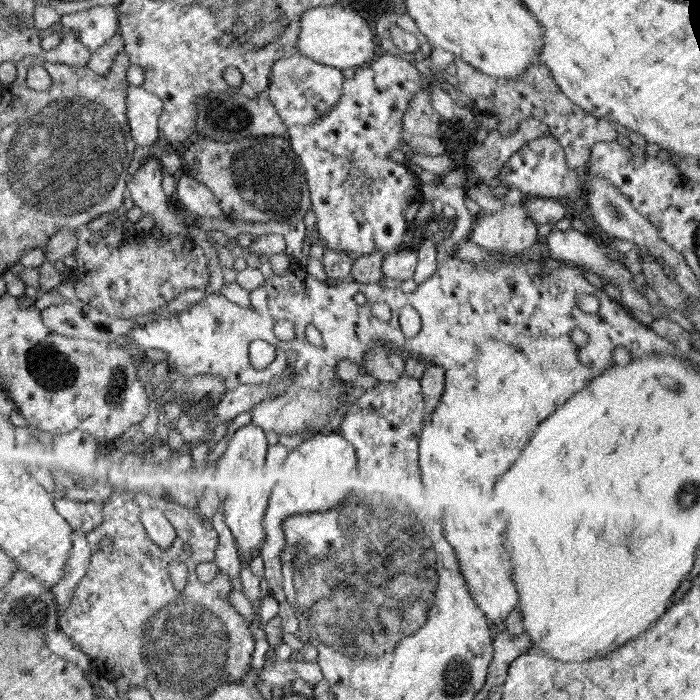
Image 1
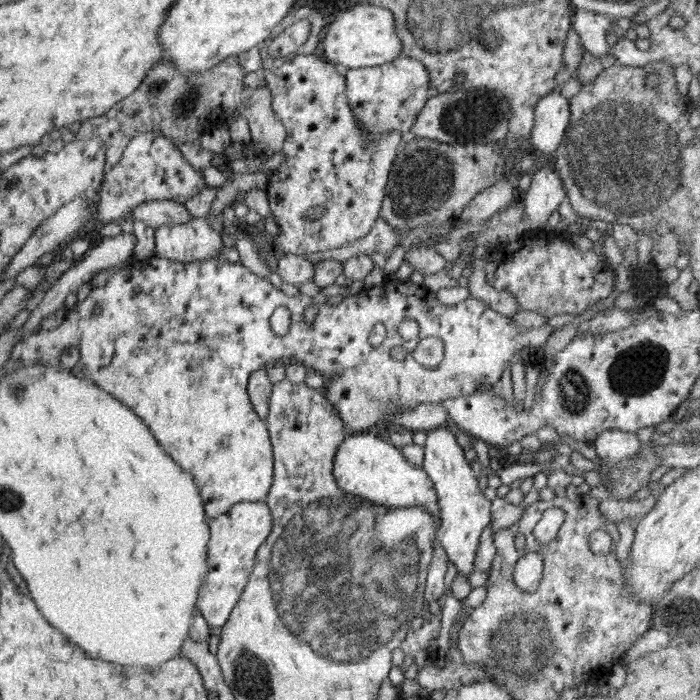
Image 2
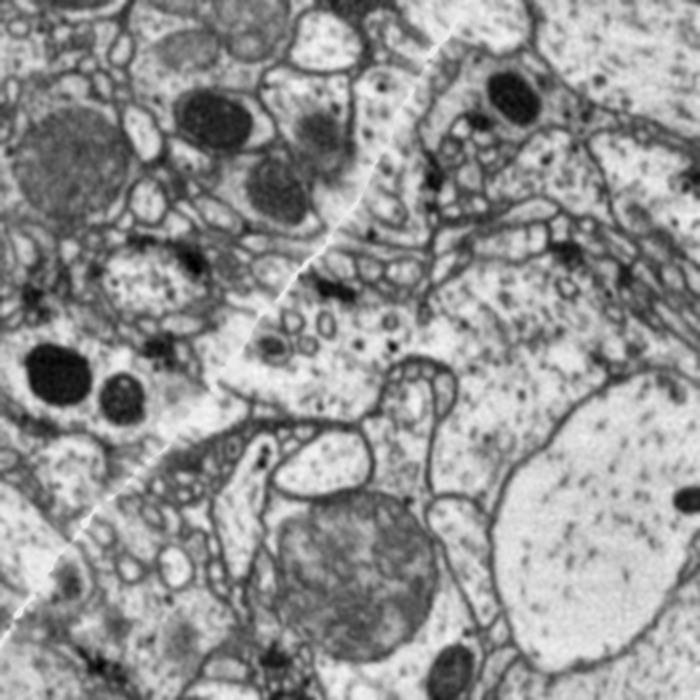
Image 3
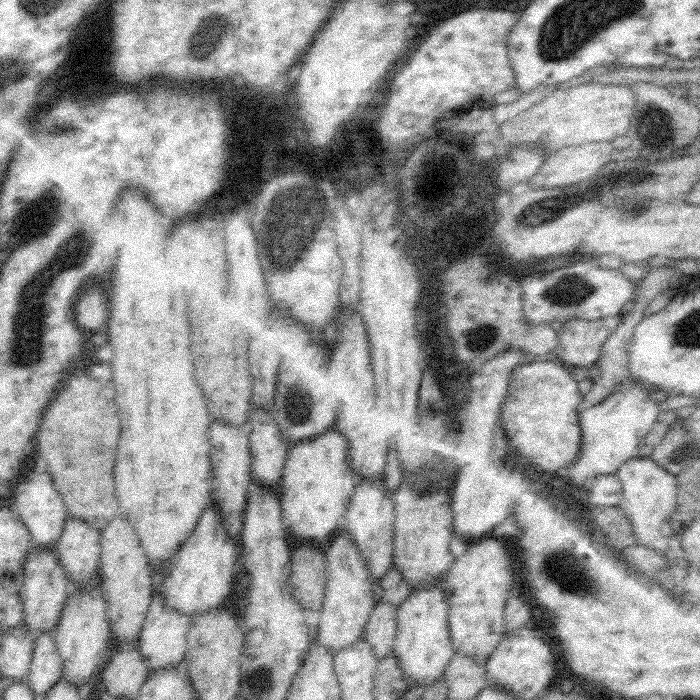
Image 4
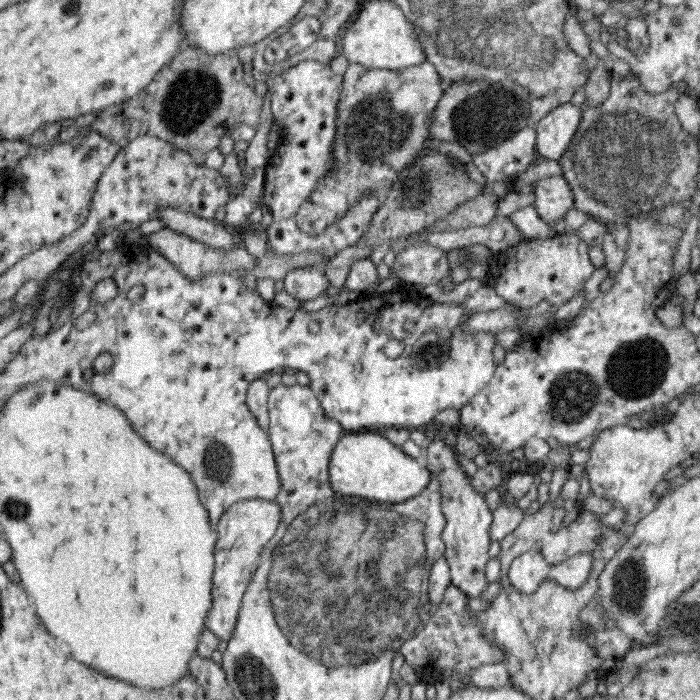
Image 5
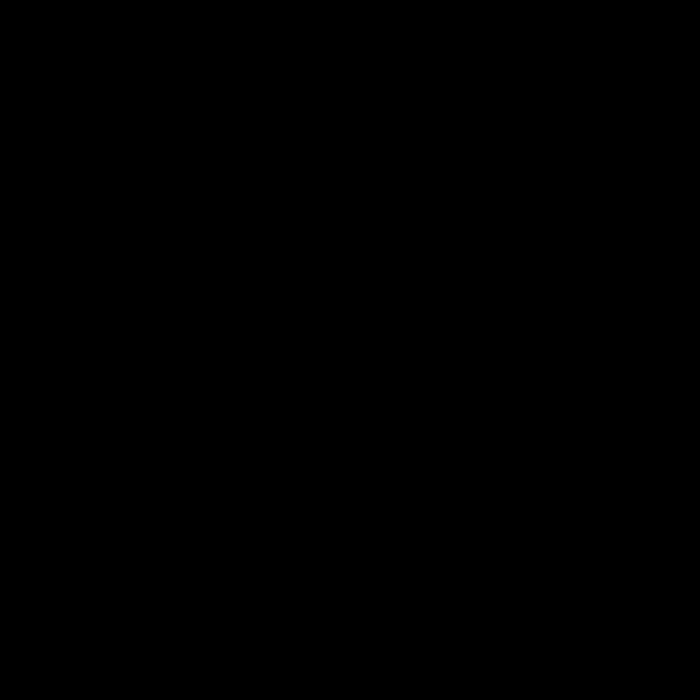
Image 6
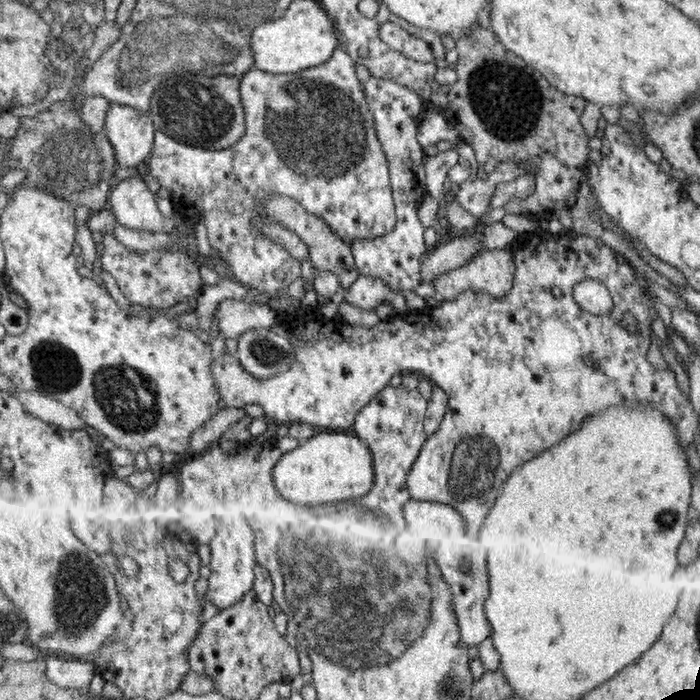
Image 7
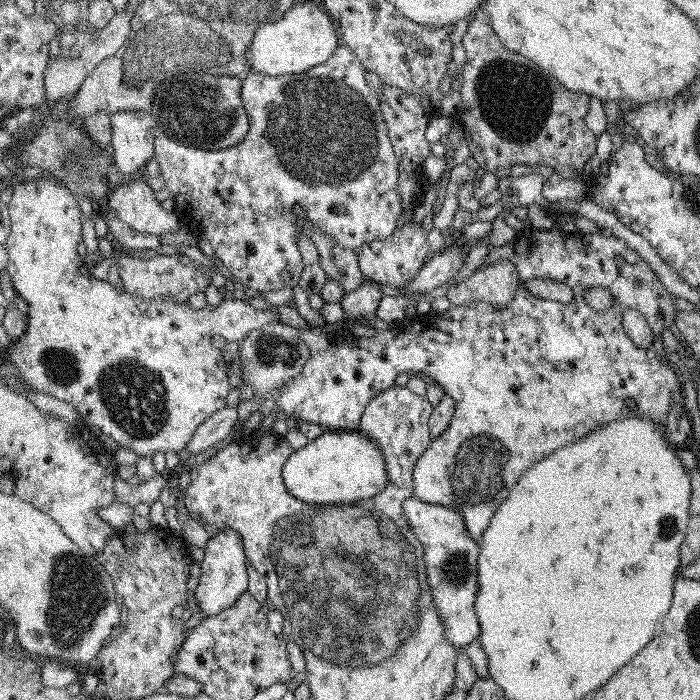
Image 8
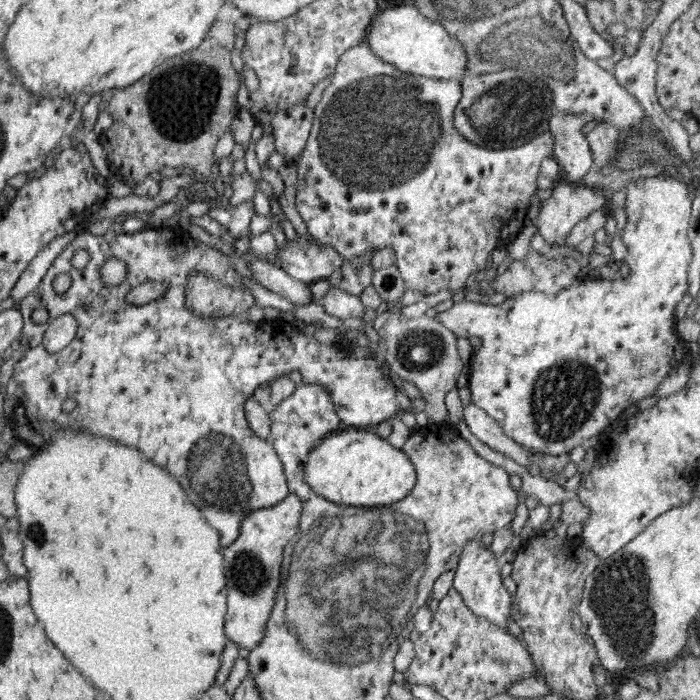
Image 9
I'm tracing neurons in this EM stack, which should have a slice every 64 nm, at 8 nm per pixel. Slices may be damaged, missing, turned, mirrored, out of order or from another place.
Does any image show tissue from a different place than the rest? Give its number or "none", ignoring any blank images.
4

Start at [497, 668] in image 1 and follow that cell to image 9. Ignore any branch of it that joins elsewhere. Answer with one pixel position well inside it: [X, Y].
[213, 699]

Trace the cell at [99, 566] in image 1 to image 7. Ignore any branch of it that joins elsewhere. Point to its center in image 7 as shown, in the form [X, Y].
[152, 664]

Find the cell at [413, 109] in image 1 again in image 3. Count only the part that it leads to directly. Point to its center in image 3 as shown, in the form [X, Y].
[515, 98]

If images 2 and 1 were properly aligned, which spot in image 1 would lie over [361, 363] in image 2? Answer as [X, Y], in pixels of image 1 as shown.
[329, 362]

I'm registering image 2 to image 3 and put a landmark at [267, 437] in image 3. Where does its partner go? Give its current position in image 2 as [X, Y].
[436, 442]

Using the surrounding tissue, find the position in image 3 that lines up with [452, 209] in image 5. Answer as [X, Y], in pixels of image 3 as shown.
[243, 214]

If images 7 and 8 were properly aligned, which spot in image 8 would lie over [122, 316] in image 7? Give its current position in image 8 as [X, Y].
[128, 317]

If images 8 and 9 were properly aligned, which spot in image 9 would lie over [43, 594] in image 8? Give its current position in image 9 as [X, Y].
[656, 594]

